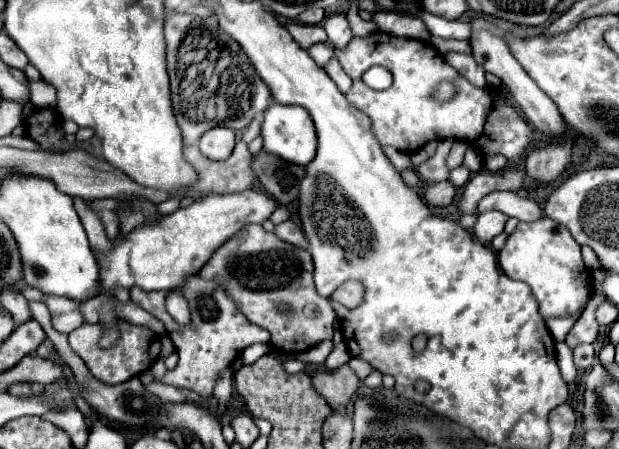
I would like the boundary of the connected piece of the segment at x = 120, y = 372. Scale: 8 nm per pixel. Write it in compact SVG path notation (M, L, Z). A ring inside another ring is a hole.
M118 320L116 328L118 328L120 336L118 336L116 344L112 344L110 348L100 348L100 338L104 336L104 324L82 324L80 328L76 328L68 334L70 348L86 362L88 370L106 384L120 384L128 378L134 378L140 372L148 370L158 360L160 350L162 350L160 338L146 326L134 326L124 320Z

